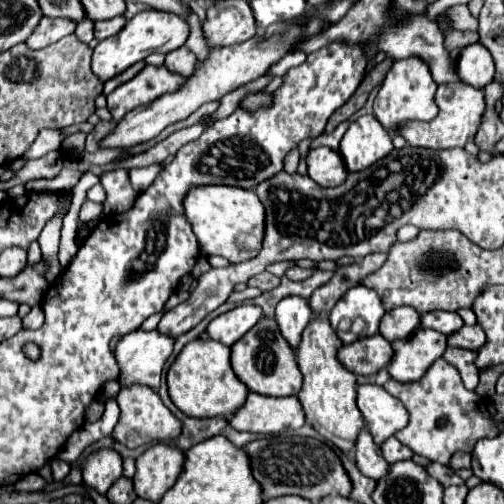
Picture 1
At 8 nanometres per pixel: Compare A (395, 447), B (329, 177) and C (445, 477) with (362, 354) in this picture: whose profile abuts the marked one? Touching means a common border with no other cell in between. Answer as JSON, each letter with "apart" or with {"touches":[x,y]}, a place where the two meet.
{"A":"apart","B":"apart","C":"apart"}

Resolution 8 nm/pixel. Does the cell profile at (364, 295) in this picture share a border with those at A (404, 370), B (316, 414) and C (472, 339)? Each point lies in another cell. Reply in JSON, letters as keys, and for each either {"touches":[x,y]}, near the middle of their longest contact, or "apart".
{"A":"apart","B":{"touches":[334,330]},"C":"apart"}

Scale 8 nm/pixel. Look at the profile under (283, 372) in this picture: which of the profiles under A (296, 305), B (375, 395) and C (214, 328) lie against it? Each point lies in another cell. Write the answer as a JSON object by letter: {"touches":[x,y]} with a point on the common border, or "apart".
{"A":{"touches":[283,335]},"B":"apart","C":{"touches":[246,333]}}

